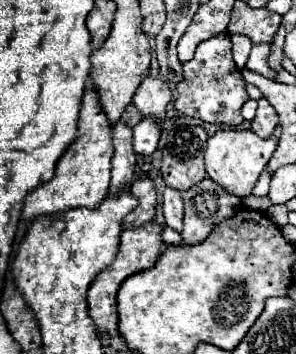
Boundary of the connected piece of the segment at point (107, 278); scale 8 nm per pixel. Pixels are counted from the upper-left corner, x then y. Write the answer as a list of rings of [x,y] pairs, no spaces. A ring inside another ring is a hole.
[[[146,223],[144,227],[136,227],[136,229],[124,229],[120,235],[120,251],[114,257],[114,261],[104,267],[94,283],[88,289],[88,307],[90,307],[90,317],[94,319],[94,323],[98,325],[100,331],[106,331],[108,337],[118,335],[118,311],[116,311],[116,293],[118,287],[122,285],[122,281],[134,273],[140,273],[144,269],[150,269],[156,265],[158,255],[162,253],[162,225],[158,223]]]

